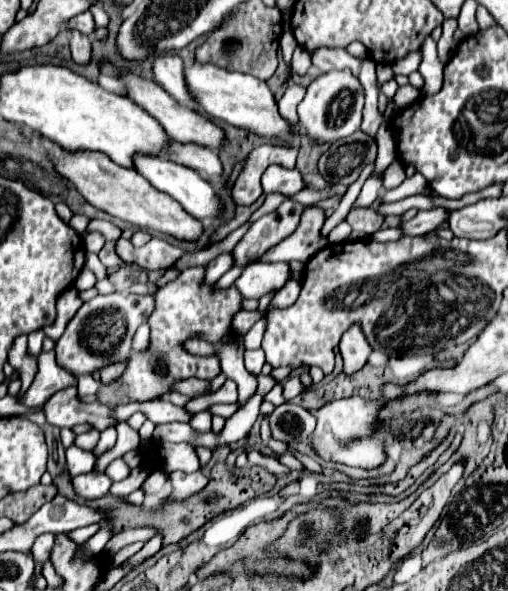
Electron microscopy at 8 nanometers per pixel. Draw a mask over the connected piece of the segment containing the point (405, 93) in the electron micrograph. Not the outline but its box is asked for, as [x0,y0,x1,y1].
[394,84,420,108]

